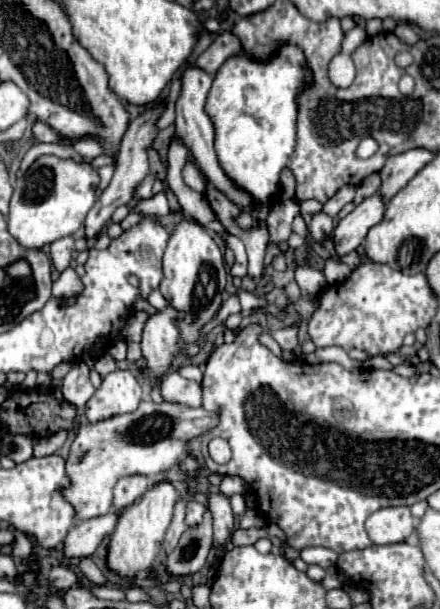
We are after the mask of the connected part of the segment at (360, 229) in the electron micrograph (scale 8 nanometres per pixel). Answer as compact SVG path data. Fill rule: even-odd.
M375 193L373 197L367 197L361 205L357 205L345 219L339 221L339 225L333 231L333 243L339 257L357 251L359 245L363 245L367 231L383 221L387 203L383 201L381 193Z

